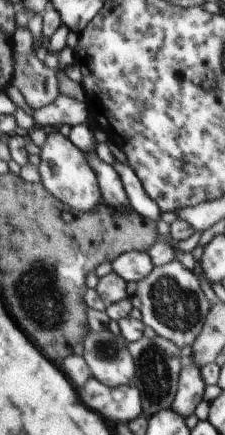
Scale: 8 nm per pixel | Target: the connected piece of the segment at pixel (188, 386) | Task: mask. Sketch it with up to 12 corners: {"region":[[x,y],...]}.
{"region":[[184,360],[171,409],[184,419],[202,401],[198,369]]}

